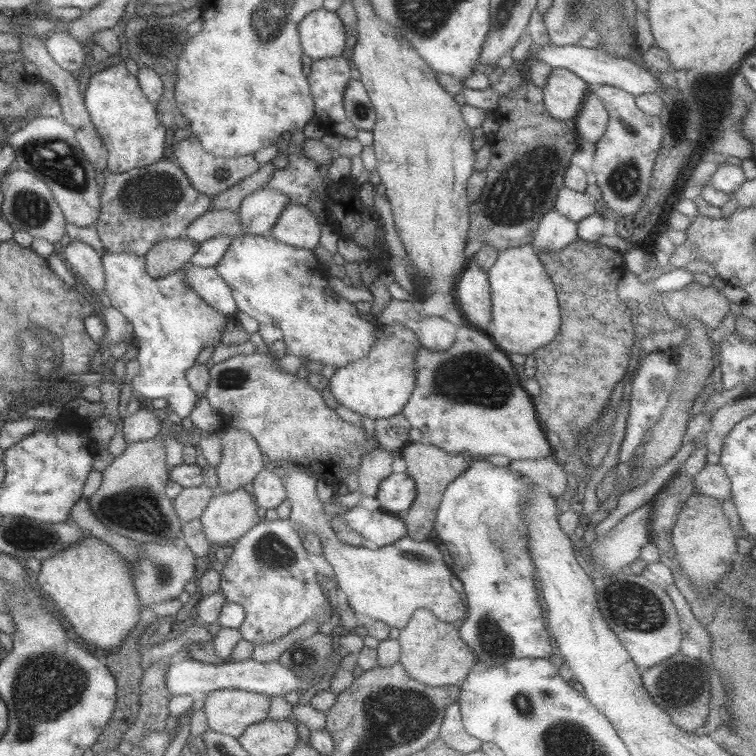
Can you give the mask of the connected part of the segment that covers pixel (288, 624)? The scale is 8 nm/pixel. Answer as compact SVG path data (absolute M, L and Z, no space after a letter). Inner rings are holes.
M277 519L256 524L256 527L232 544L234 551L220 573L220 591L224 593L226 602L238 603L244 607L245 619L239 631L243 640L254 646L275 642L308 620L320 620L326 627L328 620L336 615L324 591L320 591L317 571L309 560L310 554L302 549L302 535L306 532L305 528L290 519Z

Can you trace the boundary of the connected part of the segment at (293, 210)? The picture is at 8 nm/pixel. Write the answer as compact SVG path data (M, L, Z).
M290 202L280 212L270 234L284 244L313 251L320 242L321 225L308 206Z

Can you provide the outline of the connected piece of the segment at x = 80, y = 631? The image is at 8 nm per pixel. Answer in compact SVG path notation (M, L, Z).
M87 533L79 544L42 561L38 584L54 600L77 640L90 650L115 649L129 638L140 621L142 604L126 558Z

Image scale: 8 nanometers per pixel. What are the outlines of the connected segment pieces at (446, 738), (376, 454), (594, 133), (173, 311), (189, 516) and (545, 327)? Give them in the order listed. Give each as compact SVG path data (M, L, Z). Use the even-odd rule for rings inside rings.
M459 702L446 707L443 722L439 732L442 739L452 750L468 754L480 750L483 741L466 732L462 722L462 714Z
M374 448L363 456L359 467L359 490L362 496L375 496L380 483L392 474L394 456L400 452L388 452L384 448Z
M589 91L577 116L575 124L578 136L596 145L608 126L608 111L603 103Z
M216 236L202 242L192 259L172 274L153 279L146 271L144 256L130 252L103 252L101 259L105 270L105 292L112 307L124 314L132 323L133 344L138 348L140 373L131 386L136 394L146 398L165 398L170 410L181 418L191 416L198 393L191 389L186 370L196 363L198 354L208 346L222 340L229 317L211 308L204 299L188 287L184 270L190 266L214 267L228 250L228 236Z
M204 483L200 486L183 488L181 493L173 500L178 519L183 523L200 519L216 493Z
M522 245L500 250L498 260L488 270L490 296L492 301L491 328L488 330L493 342L508 354L533 354L558 336L560 328L560 306L556 296L555 282L550 280L534 246Z

